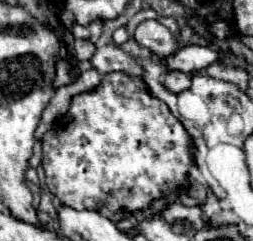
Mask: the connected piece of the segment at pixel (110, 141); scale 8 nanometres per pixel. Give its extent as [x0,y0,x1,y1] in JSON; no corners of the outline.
[43,72,195,222]

